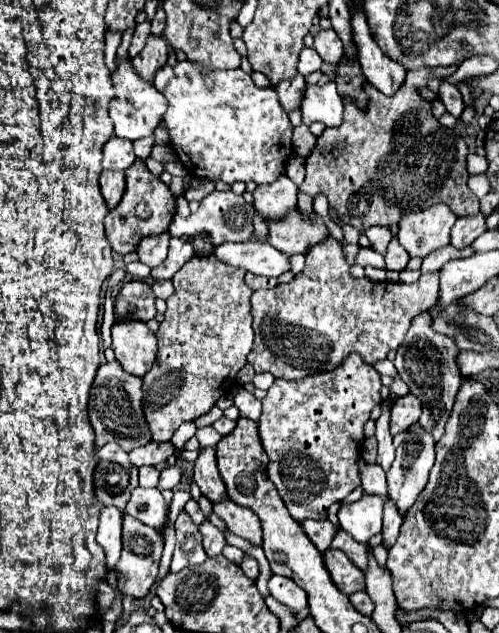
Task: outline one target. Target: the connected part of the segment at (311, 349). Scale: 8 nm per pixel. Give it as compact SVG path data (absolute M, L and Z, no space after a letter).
M327 238L323 244L313 246L305 256L305 270L289 284L279 284L273 290L253 292L253 330L255 344L247 356L255 372L271 372L275 378L299 380L311 374L337 368L351 352L357 352L367 364L383 360L389 350L397 350L409 330L411 320L431 308L437 302L439 270L421 274L413 284L403 282L373 282L367 278L353 280L349 276L349 264L345 262L341 244L335 238Z

